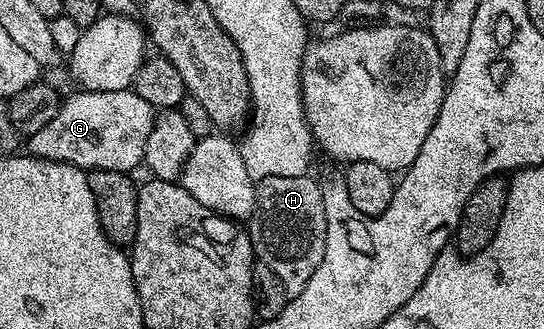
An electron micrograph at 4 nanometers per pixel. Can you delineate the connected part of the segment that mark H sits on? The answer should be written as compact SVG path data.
M310 175L297 178L277 178L270 176L258 181L255 190L255 215L250 217L249 235L251 249L256 257L270 263L272 270L281 278L281 286L285 286L288 297L301 294L305 290L305 282L313 278L313 270L325 258L325 202L323 201L323 189L320 181L311 180Z

